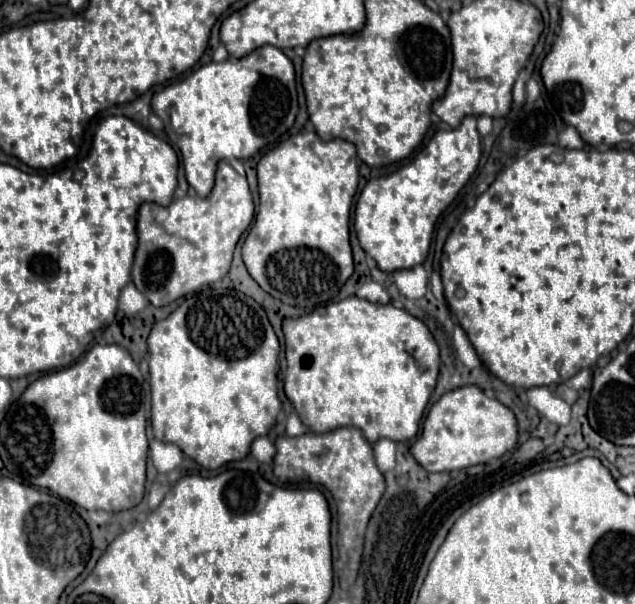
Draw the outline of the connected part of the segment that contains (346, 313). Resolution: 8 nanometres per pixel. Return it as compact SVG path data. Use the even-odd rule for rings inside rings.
M351 295L297 319L283 319L283 335L287 355L283 389L309 431L325 433L345 425L359 427L369 443L381 437L407 441L417 435L419 421L439 375L439 347L421 319L391 303L381 305Z

